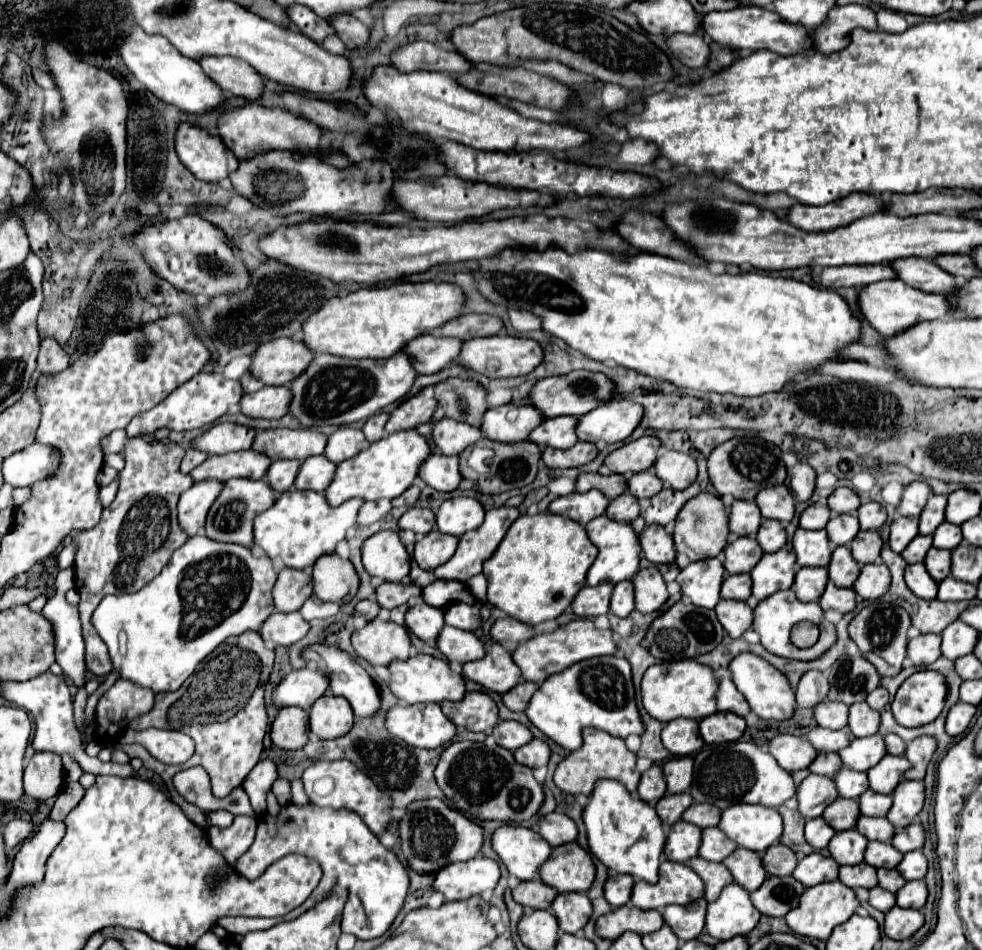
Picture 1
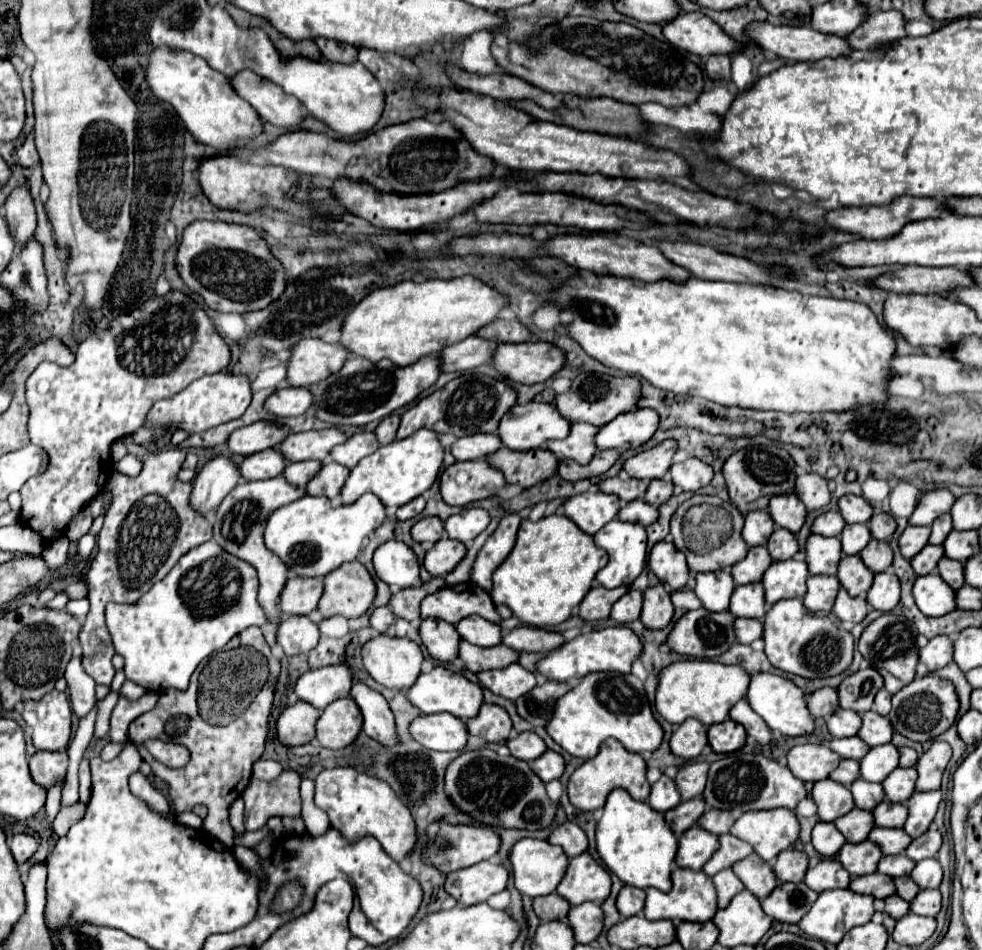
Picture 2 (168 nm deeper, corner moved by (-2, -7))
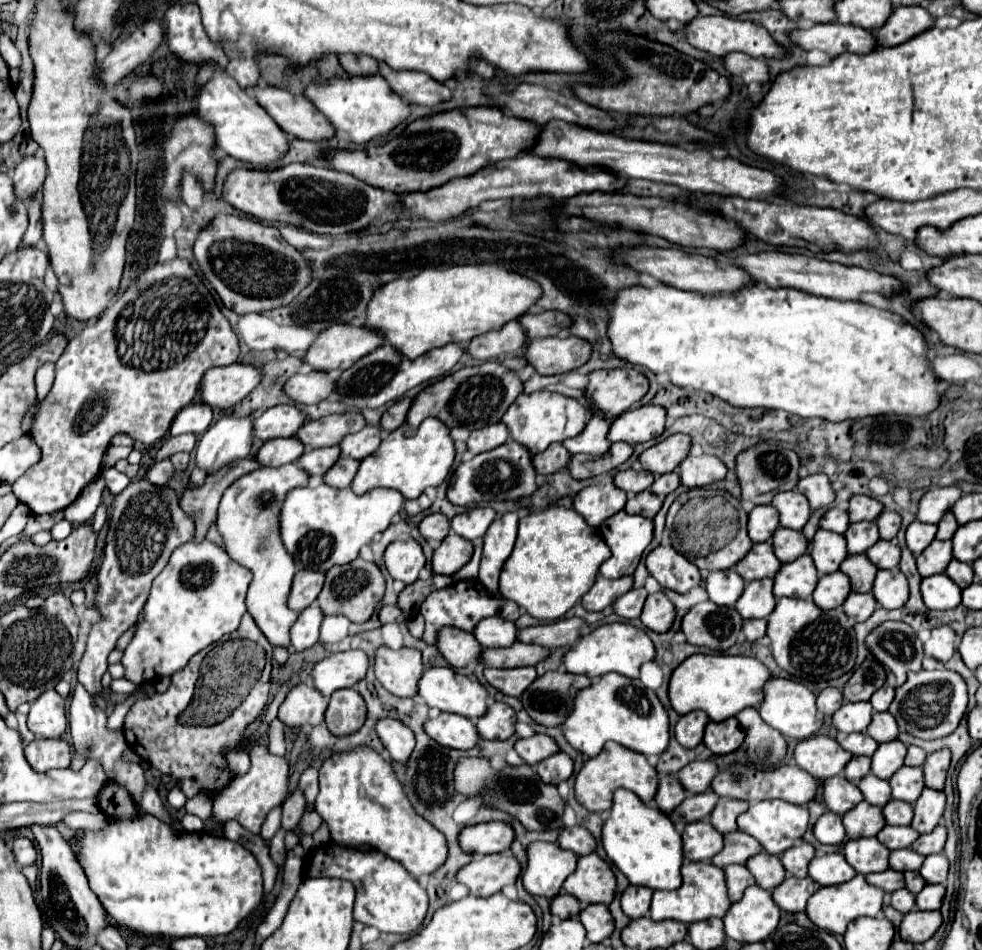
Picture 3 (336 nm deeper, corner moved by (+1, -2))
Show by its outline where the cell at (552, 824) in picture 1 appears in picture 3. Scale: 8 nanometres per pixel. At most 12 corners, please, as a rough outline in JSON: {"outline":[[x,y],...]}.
{"outline":[[584,826],[564,828],[560,848],[592,854],[596,840]]}

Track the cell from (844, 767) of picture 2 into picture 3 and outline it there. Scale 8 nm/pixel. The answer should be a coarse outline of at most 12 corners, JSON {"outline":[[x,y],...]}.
{"outline":[[854,756],[844,776],[854,784],[870,774],[870,758]]}

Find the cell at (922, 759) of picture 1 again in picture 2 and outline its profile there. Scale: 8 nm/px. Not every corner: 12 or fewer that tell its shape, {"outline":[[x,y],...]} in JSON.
{"outline":[[933,741],[915,769],[917,791],[939,789],[951,759],[949,743]]}

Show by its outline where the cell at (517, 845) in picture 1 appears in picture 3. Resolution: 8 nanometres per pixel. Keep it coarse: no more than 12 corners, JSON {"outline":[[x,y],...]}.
{"outline":[[550,842],[528,846],[524,888],[554,898],[578,856]]}

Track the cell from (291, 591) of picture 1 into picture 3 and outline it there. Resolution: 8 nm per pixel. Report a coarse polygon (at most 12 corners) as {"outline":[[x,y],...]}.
{"outline":[[298,570],[288,606],[302,612],[324,586],[322,572]]}

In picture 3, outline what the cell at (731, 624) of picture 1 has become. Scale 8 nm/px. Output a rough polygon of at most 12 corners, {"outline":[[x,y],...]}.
{"outline":[[744,620],[748,642],[766,634],[768,620]]}

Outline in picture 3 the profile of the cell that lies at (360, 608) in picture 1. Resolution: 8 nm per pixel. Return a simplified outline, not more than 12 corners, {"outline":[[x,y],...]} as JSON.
{"outline":[[382,606],[378,618],[386,622],[402,622],[398,606]]}

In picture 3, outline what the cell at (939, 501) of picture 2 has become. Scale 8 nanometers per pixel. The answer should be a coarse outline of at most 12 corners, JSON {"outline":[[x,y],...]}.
{"outline":[[958,486],[928,490],[918,506],[920,522],[940,522],[954,508]]}

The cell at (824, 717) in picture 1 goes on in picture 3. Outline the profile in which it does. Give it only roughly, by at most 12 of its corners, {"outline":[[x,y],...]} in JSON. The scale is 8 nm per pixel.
{"outline":[[870,702],[844,704],[832,718],[840,732],[866,732]]}

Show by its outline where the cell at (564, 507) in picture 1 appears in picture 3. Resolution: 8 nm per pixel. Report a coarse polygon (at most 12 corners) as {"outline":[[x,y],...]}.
{"outline":[[614,484],[578,492],[574,510],[590,526],[624,508],[628,496]]}

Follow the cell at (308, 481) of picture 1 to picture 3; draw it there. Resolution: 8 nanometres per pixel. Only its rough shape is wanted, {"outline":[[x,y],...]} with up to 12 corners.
{"outline":[[346,456],[330,468],[324,482],[334,488],[348,488],[360,462]]}

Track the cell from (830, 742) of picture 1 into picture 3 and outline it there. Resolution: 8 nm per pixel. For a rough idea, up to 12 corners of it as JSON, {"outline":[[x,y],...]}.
{"outline":[[848,734],[840,744],[854,756],[872,756],[878,742],[868,734]]}

